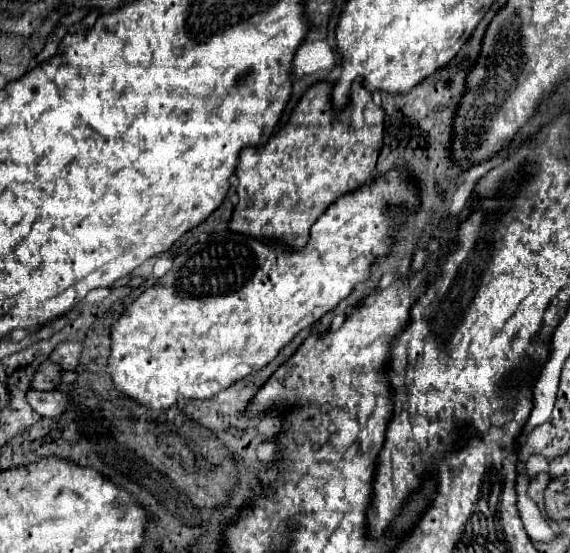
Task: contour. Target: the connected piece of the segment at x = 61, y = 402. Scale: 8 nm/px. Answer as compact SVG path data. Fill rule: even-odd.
M31 389L27 393L27 401L41 417L61 417L69 407L71 397L69 393L61 393L61 391L43 393L43 391Z

